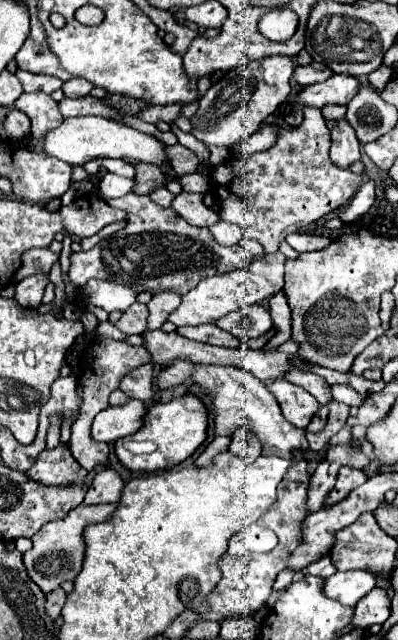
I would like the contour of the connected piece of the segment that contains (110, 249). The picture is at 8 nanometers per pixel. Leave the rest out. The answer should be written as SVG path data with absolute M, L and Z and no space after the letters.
M127 194L117 200L105 198L113 208L127 212L129 222L123 230L111 234L109 238L95 244L89 252L71 254L71 266L67 280L75 290L83 290L89 280L109 280L117 284L133 286L137 292L189 292L205 276L225 274L239 268L249 268L253 256L241 246L221 246L215 242L207 228L197 228L187 224L173 208L161 208L149 200L149 196Z

